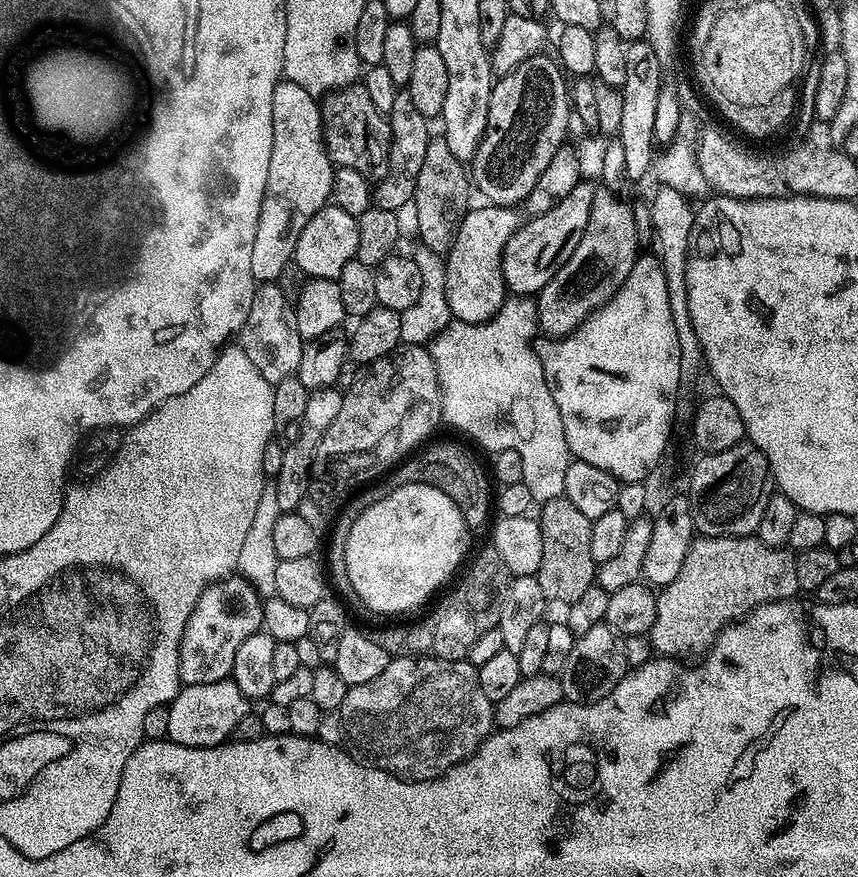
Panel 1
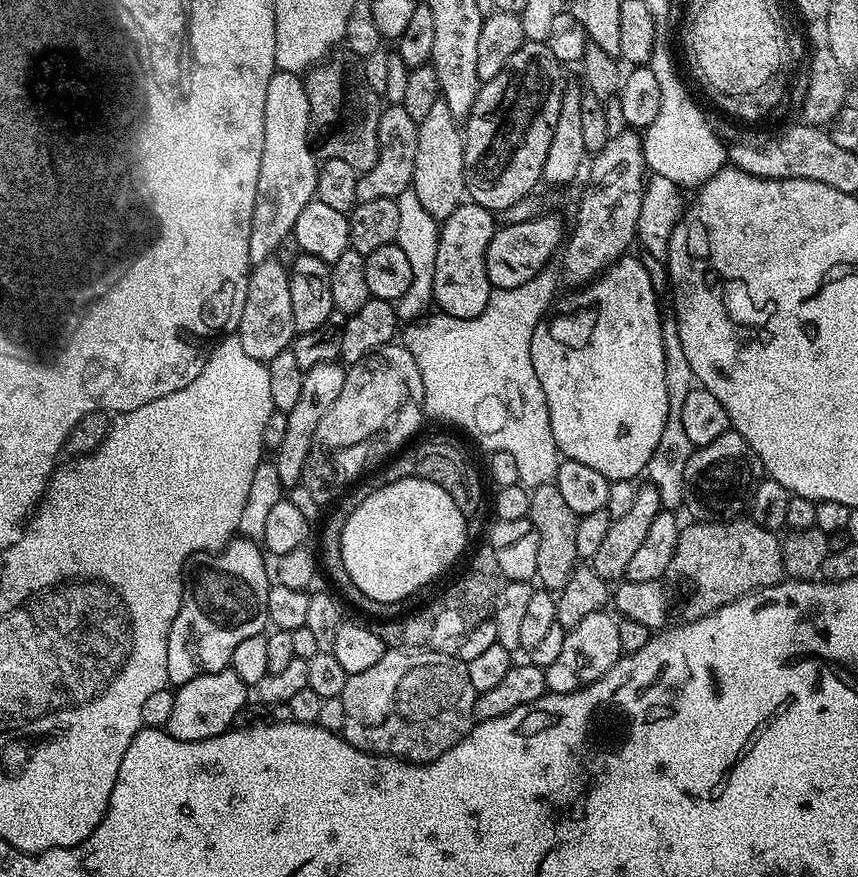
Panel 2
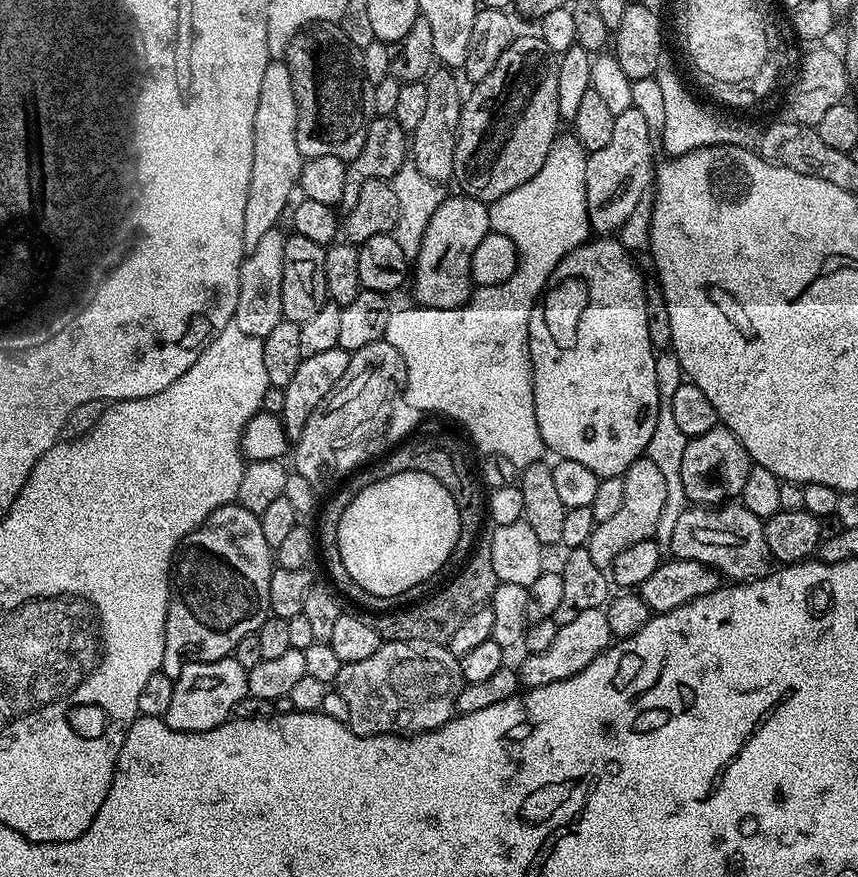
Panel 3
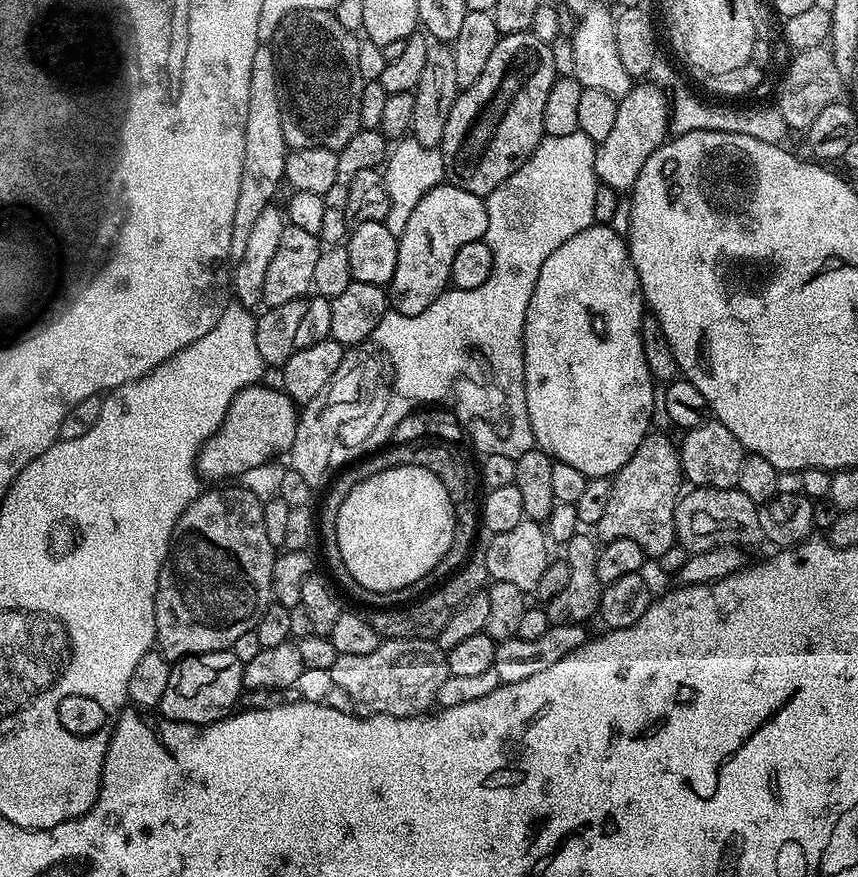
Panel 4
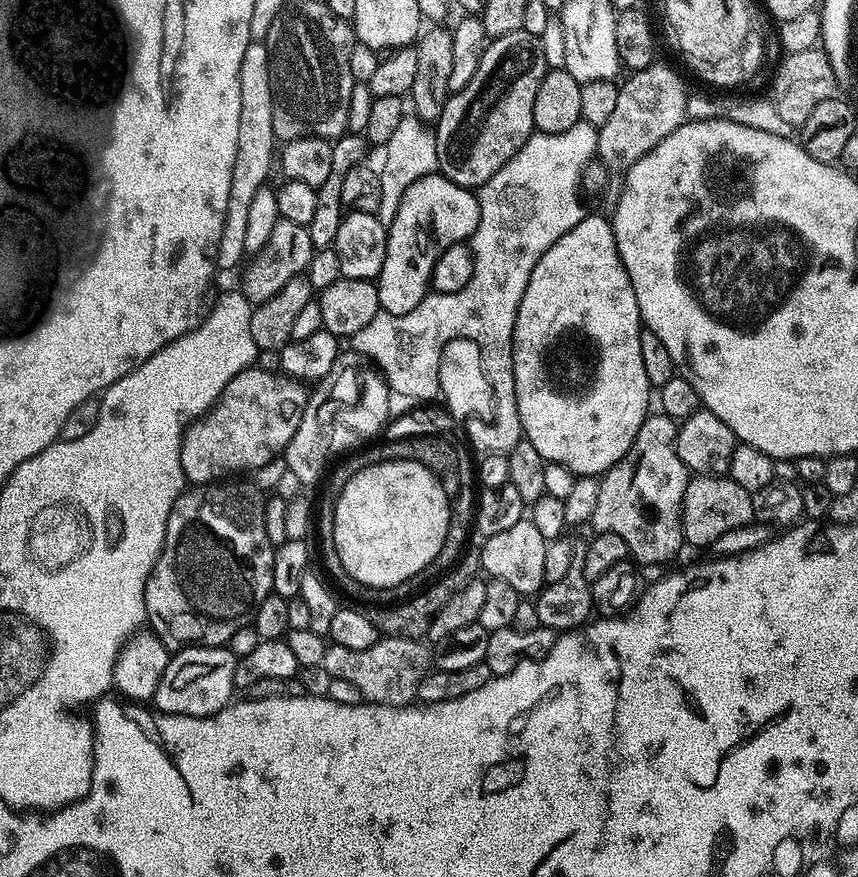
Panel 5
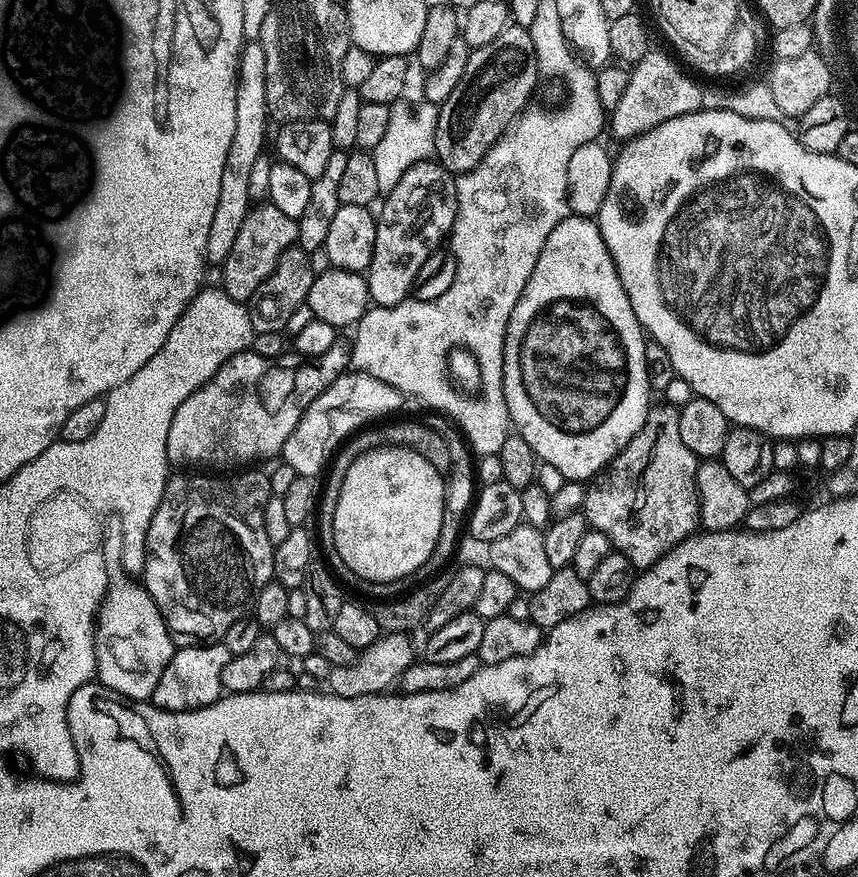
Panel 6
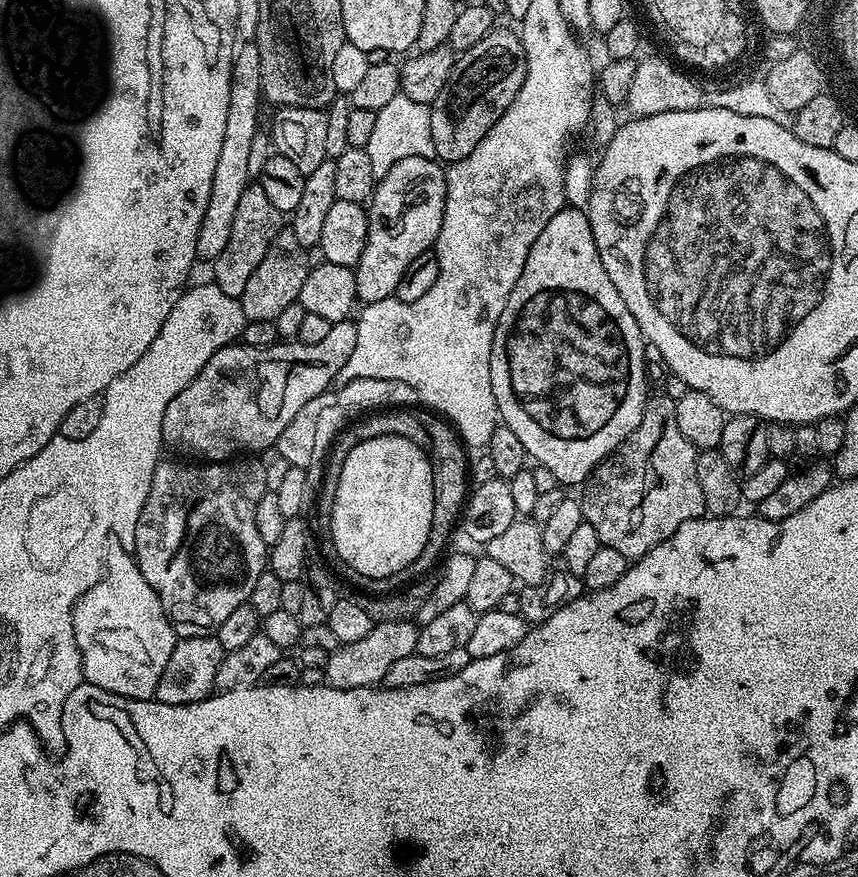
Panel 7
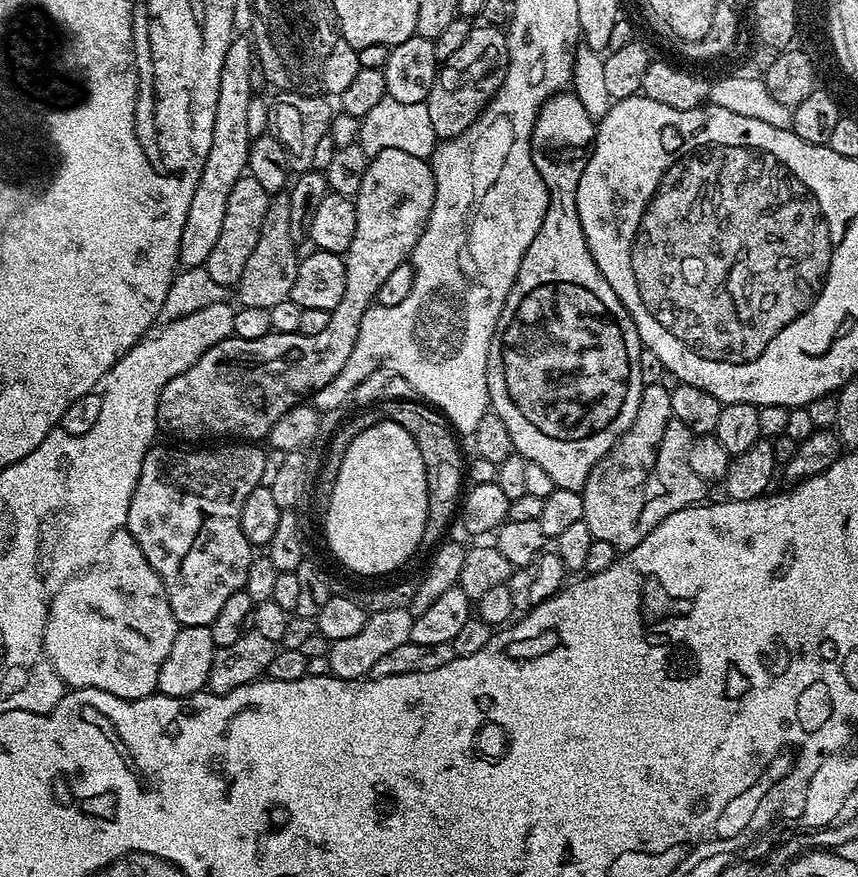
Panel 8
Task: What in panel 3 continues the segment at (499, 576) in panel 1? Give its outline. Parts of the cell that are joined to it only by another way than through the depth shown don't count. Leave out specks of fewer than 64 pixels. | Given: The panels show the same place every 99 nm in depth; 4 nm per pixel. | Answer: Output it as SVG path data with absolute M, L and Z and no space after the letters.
M487 538L477 543L472 555L463 561L461 568L464 569L441 592L434 593L429 600L420 600L409 608L393 607L391 610L380 610L375 614L365 615L366 626L374 629L380 635L381 641L421 640L447 645L454 630L458 630L458 626L466 622L466 618L474 609L487 605L496 589L498 581L490 559L490 542Z

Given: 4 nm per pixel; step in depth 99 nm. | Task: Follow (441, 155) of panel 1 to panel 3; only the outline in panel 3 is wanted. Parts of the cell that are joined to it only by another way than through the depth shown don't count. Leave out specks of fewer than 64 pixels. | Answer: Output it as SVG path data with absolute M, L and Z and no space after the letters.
M443 66L429 72L427 80L423 81L426 86L426 114L410 134L410 162L422 170L426 178L437 182L451 181L454 170L454 146L460 121L462 91L452 76L455 75Z

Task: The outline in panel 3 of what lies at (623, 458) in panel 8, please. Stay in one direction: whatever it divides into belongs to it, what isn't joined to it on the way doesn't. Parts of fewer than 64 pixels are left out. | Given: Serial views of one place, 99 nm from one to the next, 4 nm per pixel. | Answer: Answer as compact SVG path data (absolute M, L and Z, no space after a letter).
M647 458L635 460L623 477L625 495L622 497L622 508L618 510L618 514L614 514L614 518L596 525L586 545L590 559L605 570L611 569L614 558L618 558L622 550L634 546L634 542L655 537L658 518L662 518L662 506L666 506L666 481L662 479L654 462Z

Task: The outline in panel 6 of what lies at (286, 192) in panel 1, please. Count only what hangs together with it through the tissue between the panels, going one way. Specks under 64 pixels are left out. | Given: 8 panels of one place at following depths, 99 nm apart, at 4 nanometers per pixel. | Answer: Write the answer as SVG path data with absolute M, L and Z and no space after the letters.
M259 42L245 43L240 49L240 65L236 67L236 101L234 102L234 138L230 141L230 154L226 154L226 166L222 169L222 191L218 194L218 210L214 210L214 226L210 230L210 238L206 246L206 260L209 265L223 265L224 259L234 250L234 240L242 230L242 222L248 217L254 201L250 198L250 173L254 162L265 155L264 139L268 136L270 113L266 102L266 50L262 50Z

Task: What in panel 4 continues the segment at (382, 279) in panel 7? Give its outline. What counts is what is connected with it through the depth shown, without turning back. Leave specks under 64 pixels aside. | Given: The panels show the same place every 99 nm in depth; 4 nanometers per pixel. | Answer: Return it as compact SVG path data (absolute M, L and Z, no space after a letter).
M445 182L434 186L414 206L406 230L398 237L398 266L390 285L390 304L399 315L417 316L437 300L449 287L454 256L466 242L483 240L488 225L488 205L485 197L462 190L457 184Z

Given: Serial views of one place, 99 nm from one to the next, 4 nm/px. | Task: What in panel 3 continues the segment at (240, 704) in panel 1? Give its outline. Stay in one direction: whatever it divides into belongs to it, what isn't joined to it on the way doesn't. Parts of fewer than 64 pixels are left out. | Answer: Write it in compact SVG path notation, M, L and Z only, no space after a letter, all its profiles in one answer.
M234 658L194 660L185 664L174 681L170 710L162 717L175 732L205 732L214 730L232 716L234 706L248 695L248 669L238 666Z

